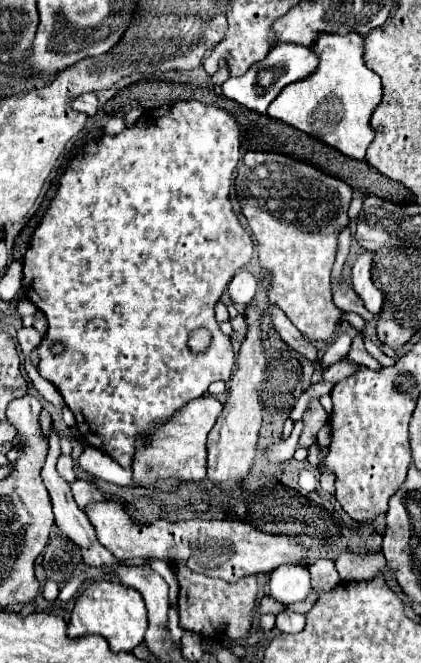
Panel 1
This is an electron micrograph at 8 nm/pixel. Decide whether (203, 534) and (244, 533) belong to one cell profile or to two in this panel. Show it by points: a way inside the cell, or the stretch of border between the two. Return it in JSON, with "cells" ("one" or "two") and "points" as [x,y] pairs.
{"cells":"one","points":[[221,534]]}

